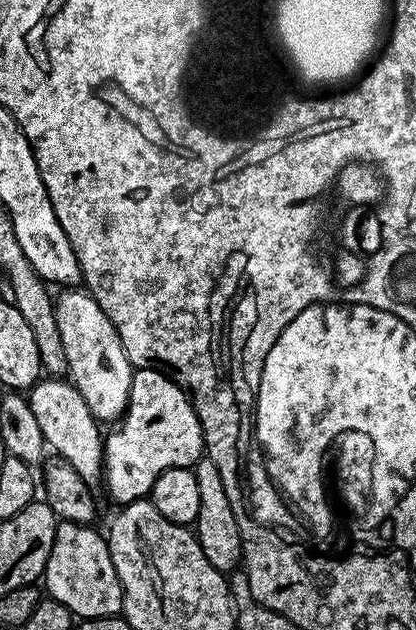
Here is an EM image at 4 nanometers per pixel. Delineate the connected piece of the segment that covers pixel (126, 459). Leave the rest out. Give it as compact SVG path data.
M153 369L133 372L128 410L112 434L104 437L103 484L123 507L151 494L162 471L192 469L205 456L204 432L188 394L164 374Z

